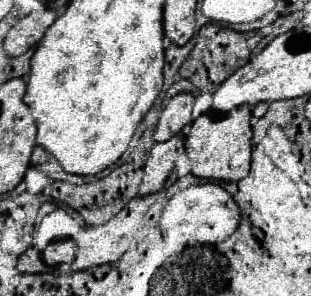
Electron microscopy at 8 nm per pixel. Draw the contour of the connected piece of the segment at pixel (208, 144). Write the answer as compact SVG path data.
M235 109L225 117L203 115L195 119L189 139L185 141L185 153L191 161L191 173L203 179L215 181L241 181L251 171L253 161L253 145L251 145L251 129L249 129L249 109Z

